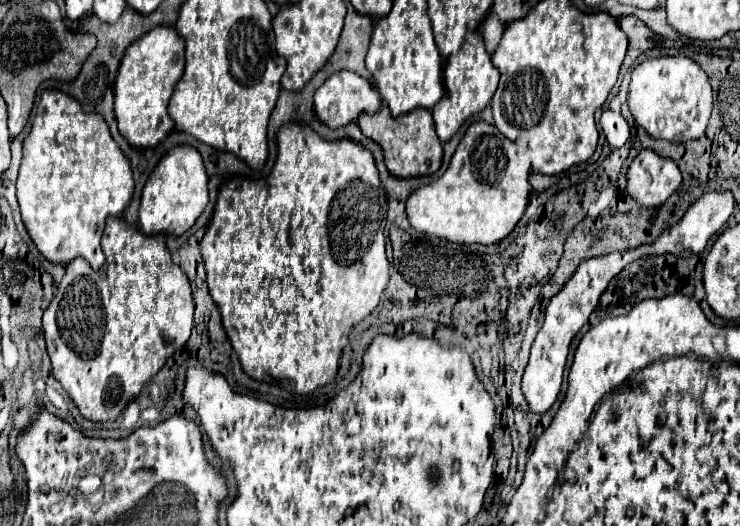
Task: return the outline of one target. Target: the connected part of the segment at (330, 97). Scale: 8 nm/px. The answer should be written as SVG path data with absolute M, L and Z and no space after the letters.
M340 70L336 74L332 74L314 94L314 110L316 116L330 128L340 128L344 124L354 122L362 112L374 114L380 108L380 94L378 90L372 86L370 80L358 76L356 72L350 70Z

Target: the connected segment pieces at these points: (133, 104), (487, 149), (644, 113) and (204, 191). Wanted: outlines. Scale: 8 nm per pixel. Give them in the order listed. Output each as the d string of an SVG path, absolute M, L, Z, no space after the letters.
M156 26L146 36L130 44L126 50L116 84L114 84L114 104L120 134L136 148L158 146L174 128L168 116L168 102L172 98L174 86L184 72L184 42L172 26Z
M474 122L462 142L456 148L456 154L452 156L452 162L448 170L442 174L432 184L420 186L406 202L406 214L410 220L410 226L418 232L434 234L440 238L446 238L450 242L458 244L496 244L502 238L506 238L518 220L522 218L532 188L528 182L530 176L530 154L528 154L528 144L522 140L508 140L498 132L496 126L486 124L486 122Z
M660 56L640 62L628 86L628 108L634 120L652 136L670 142L700 138L712 110L712 88L706 72L688 56Z
M192 146L172 148L146 180L140 202L140 228L144 234L182 236L188 232L208 204L208 176L202 156Z

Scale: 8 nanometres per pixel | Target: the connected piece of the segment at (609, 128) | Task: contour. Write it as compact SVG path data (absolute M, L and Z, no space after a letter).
M606 110L600 116L600 128L612 148L622 148L630 136L630 126L618 110Z

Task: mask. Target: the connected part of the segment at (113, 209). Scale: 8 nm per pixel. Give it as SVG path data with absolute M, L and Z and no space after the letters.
M60 90L42 92L16 180L22 222L38 252L52 264L68 264L82 256L94 270L104 264L100 246L108 216L120 216L132 200L132 168L98 114L88 114Z

